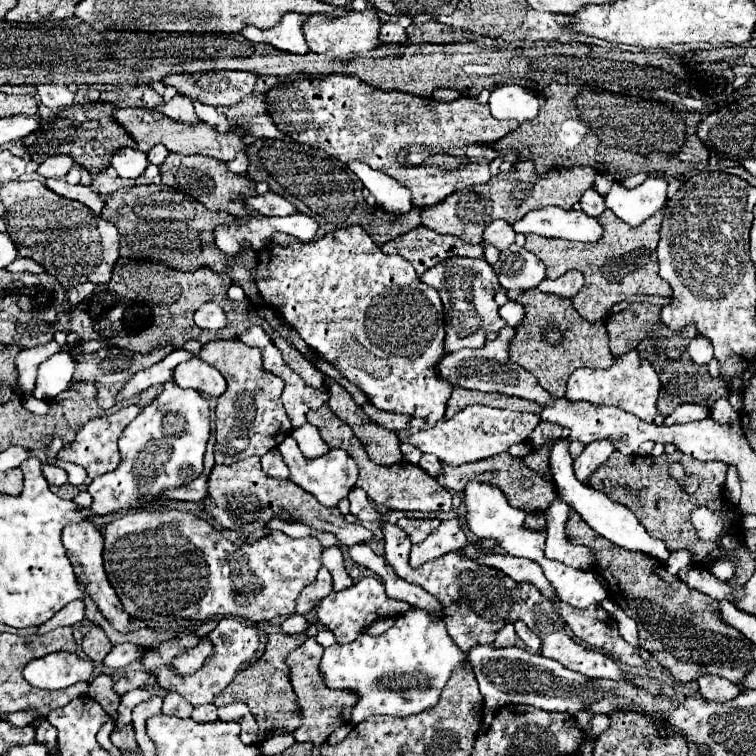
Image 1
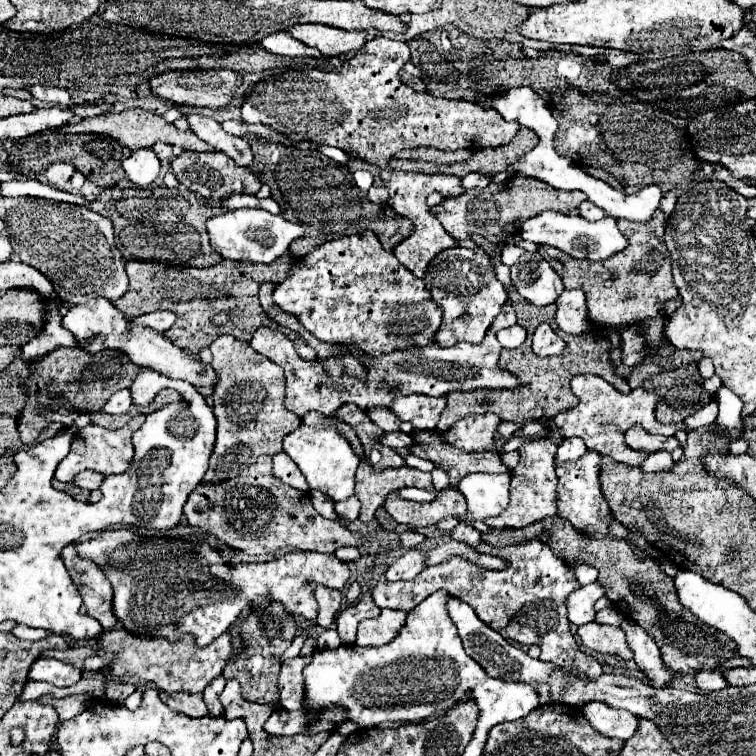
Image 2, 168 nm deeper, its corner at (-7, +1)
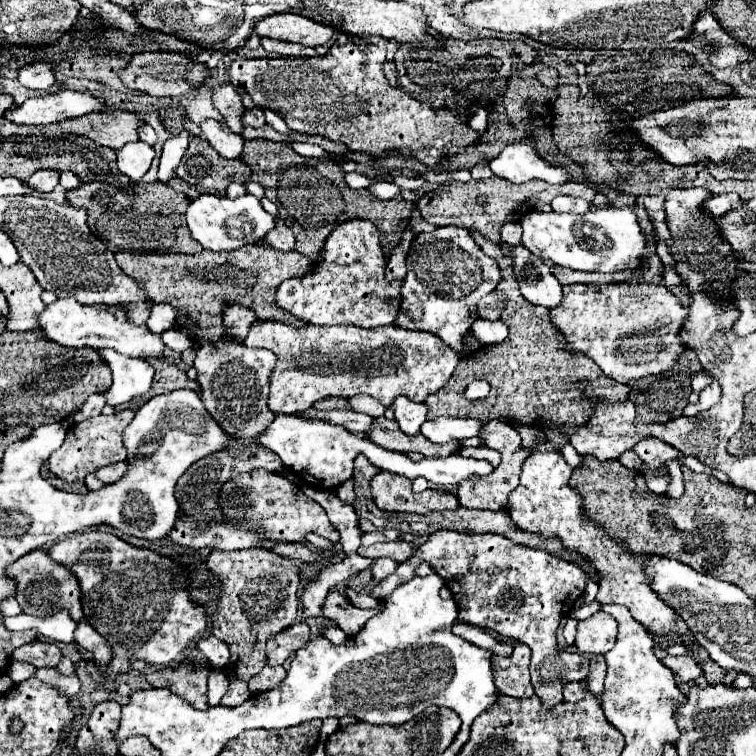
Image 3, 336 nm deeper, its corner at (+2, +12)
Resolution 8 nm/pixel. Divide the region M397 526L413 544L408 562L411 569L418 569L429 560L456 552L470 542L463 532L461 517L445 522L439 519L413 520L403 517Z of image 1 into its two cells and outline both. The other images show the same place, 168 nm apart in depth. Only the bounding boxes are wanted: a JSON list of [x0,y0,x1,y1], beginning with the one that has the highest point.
[[397,517,441,545],[409,517,469,569]]

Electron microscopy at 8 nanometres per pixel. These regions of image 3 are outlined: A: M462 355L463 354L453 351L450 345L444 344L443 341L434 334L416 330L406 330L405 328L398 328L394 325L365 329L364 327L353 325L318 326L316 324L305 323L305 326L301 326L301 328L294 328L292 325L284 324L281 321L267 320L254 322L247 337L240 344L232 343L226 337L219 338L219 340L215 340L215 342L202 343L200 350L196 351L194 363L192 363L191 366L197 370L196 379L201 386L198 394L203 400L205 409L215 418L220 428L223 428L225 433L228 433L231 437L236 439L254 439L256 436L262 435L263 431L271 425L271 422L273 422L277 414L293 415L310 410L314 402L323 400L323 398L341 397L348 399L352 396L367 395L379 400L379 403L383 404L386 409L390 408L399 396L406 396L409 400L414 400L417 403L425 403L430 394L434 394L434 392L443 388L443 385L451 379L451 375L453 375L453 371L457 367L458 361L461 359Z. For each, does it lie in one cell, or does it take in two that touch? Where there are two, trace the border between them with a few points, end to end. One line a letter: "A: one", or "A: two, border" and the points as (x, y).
A: two, border (241, 343), (266, 348), (276, 357), (267, 396), (268, 407), (276, 414)

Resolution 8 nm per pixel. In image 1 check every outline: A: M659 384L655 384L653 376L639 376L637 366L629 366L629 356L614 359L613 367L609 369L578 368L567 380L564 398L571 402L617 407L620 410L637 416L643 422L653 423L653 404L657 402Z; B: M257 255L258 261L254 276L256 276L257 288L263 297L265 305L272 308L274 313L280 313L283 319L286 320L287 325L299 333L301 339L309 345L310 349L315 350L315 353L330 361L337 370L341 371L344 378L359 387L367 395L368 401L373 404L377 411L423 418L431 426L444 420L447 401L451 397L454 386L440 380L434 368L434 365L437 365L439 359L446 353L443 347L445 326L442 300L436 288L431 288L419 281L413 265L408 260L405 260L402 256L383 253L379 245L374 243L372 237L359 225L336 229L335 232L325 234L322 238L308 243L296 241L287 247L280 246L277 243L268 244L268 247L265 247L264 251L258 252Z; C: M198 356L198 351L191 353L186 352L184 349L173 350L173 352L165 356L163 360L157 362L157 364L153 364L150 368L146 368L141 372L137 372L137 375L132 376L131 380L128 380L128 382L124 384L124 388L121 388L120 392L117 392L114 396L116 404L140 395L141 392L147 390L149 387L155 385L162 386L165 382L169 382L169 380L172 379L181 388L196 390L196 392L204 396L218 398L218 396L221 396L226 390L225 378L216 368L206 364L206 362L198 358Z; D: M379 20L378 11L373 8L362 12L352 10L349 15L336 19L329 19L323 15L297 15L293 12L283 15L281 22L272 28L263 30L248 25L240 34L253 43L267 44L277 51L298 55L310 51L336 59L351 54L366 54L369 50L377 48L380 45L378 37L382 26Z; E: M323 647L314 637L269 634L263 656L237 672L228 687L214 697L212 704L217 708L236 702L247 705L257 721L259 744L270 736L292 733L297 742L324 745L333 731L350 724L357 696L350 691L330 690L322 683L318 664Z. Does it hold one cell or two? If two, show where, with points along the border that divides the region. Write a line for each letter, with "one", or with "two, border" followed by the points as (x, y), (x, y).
A: one
B: one
C: two, border (197, 357), (194, 356), (182, 361), (171, 372), (172, 378)
D: two, border (306, 15), (301, 24), (301, 31), (309, 50)
E: two, border (307, 637), (285, 659), (289, 670), (289, 682), (301, 719), (292, 733)

